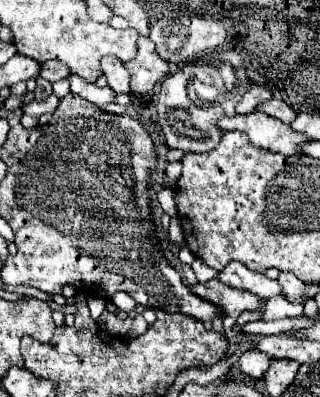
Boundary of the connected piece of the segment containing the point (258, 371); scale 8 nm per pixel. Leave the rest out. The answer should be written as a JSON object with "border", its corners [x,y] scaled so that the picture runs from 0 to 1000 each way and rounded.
{"border":[[[769,882],[750,897],[750,927],[763,942],[775,942],[781,952],[819,952],[844,922],[844,897],[813,887],[813,882]]]}

